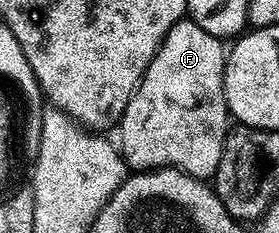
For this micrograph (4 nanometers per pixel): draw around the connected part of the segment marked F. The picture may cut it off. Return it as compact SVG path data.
M183 19L163 38L151 58L141 81L137 83L127 110L121 116L119 151L133 170L178 168L189 176L213 178L217 175L219 158L223 154L225 137L231 128L229 107L225 105L225 57L227 48L218 37L207 34L203 26Z

